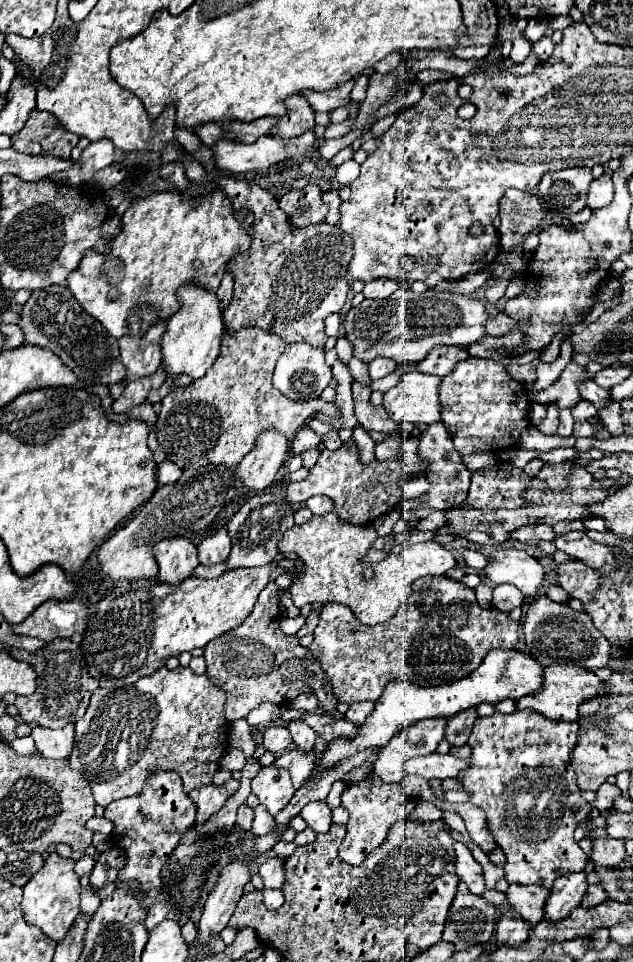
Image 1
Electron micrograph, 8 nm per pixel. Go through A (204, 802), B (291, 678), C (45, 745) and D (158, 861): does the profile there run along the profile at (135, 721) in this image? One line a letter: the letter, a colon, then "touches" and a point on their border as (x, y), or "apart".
A: touches (199, 786)
B: touches (224, 696)
C: touches (73, 740)
D: touches (146, 778)

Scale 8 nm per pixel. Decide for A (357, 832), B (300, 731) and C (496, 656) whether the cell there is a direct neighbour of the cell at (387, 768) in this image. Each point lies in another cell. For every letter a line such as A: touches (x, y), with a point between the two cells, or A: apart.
A: touches (384, 780)
B: apart
C: touches (411, 724)

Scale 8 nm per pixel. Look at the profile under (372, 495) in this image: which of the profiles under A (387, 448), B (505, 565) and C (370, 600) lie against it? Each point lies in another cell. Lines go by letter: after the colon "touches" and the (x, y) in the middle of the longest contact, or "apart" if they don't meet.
A: touches (392, 457)
B: apart
C: touches (349, 521)

